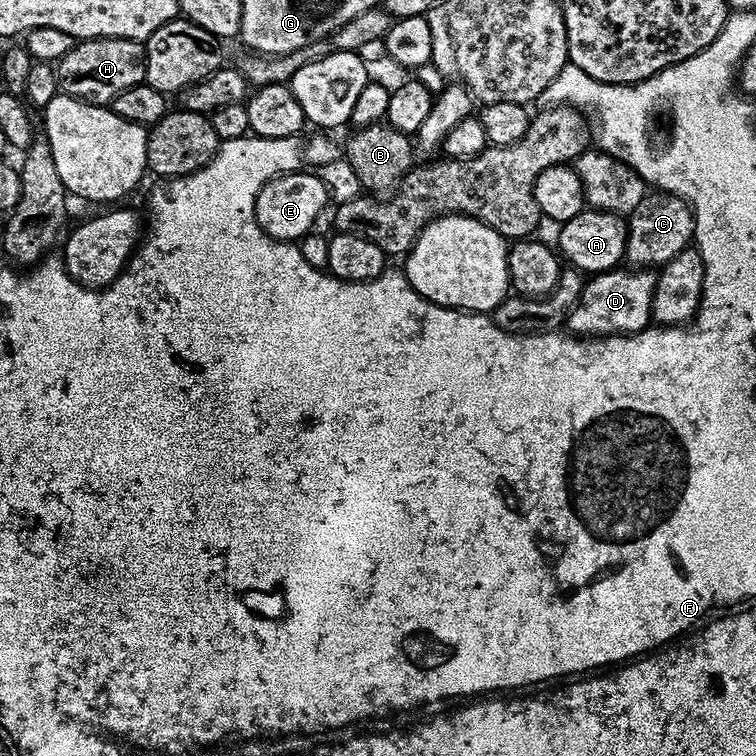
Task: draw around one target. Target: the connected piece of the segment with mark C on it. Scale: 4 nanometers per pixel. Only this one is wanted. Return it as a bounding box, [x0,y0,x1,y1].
[624,190,696,270]

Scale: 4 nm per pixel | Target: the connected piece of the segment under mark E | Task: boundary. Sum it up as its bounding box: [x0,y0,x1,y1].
[256,171,329,242]

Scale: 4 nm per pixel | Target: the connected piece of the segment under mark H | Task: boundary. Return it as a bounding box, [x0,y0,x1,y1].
[55,38,145,106]

